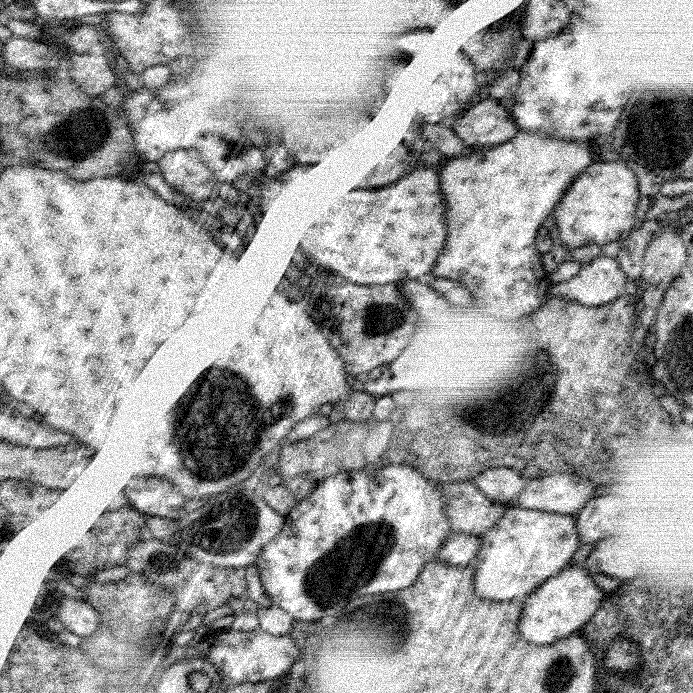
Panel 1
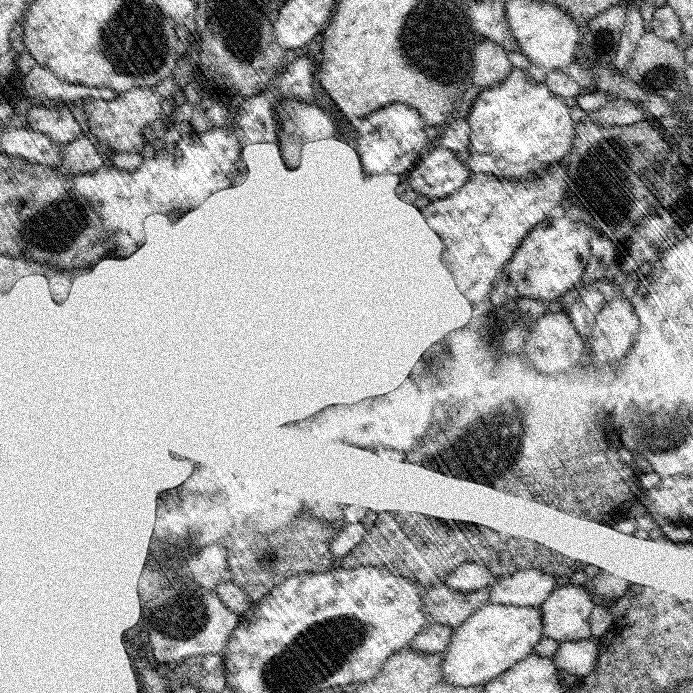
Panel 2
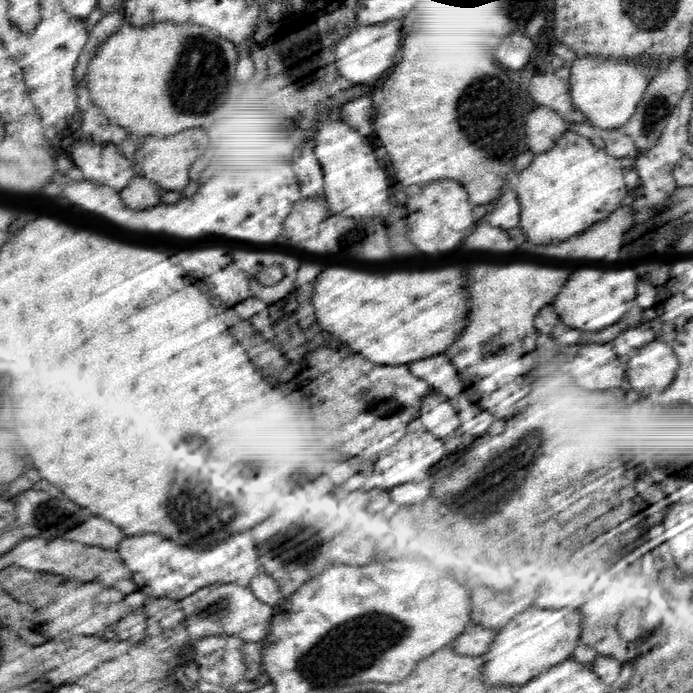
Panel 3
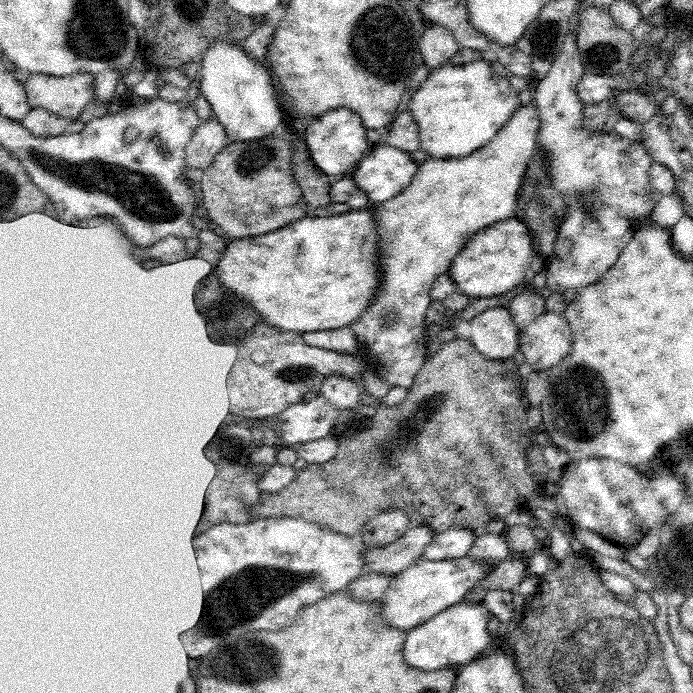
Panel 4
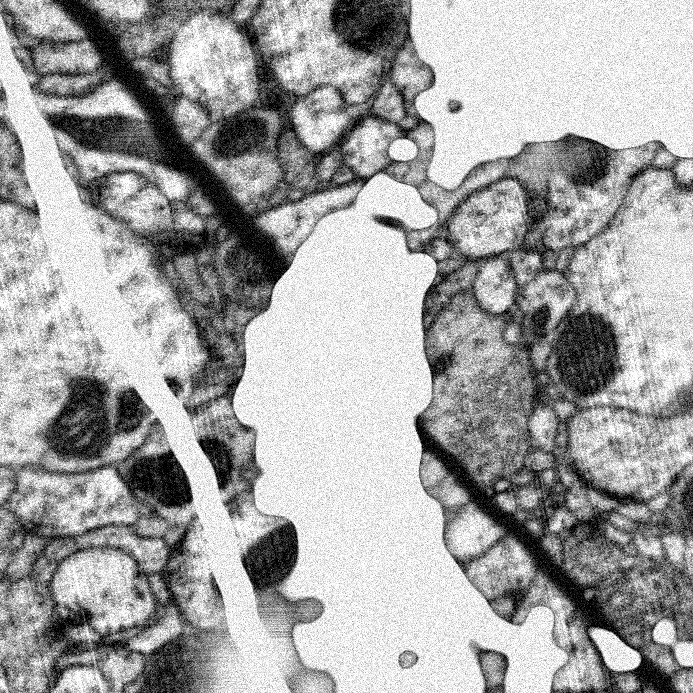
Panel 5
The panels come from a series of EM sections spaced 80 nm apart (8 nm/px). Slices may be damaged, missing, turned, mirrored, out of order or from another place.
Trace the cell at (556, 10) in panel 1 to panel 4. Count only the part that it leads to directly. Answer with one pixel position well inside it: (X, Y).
(438, 44)

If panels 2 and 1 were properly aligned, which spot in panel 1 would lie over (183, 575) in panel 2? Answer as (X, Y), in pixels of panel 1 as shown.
(230, 487)

